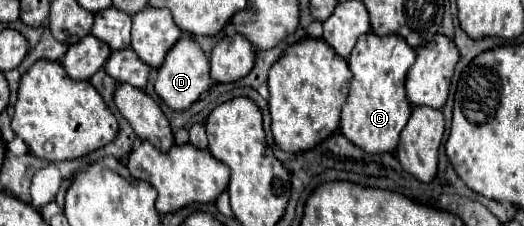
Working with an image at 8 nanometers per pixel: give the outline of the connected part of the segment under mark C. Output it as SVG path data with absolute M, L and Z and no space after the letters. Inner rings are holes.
M362 35L348 57L352 79L348 81L346 103L342 105L340 129L360 149L368 153L394 151L400 139L400 131L406 127L412 105L404 91L406 71L414 63L416 53L404 39L396 35Z

